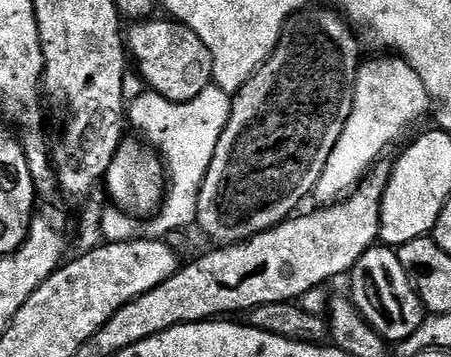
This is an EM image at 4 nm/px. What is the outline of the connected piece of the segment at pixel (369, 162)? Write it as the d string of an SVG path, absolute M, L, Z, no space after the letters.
M401 57L382 58L386 59L367 58L358 68L354 108L348 125L344 125L344 133L340 133L340 141L336 141L336 149L332 149L332 157L328 157L328 165L324 165L324 173L314 189L313 198L319 199L319 204L333 205L347 198L385 156L382 154L429 107L431 110L432 100L424 81L420 81L420 73Z

